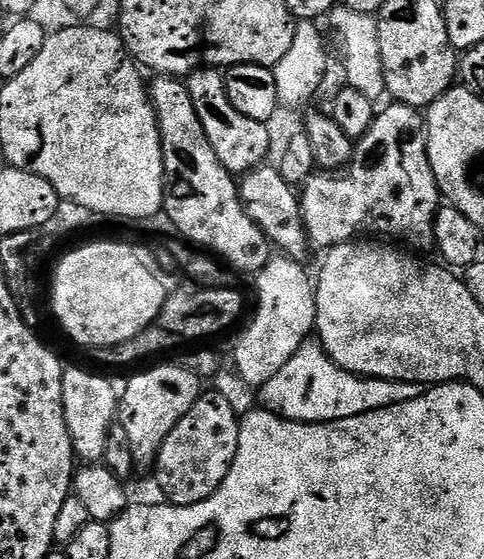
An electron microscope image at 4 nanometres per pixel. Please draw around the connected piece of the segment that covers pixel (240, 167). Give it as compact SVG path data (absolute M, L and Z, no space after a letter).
M201 67L187 76L187 86L191 93L191 102L195 105L195 113L199 113L199 122L203 125L203 133L207 133L207 141L211 141L211 149L215 149L215 157L233 174L240 177L246 171L254 171L268 160L269 137L266 124L255 121L251 117L243 117L235 105L231 105L231 97L227 97L225 76L216 67Z

